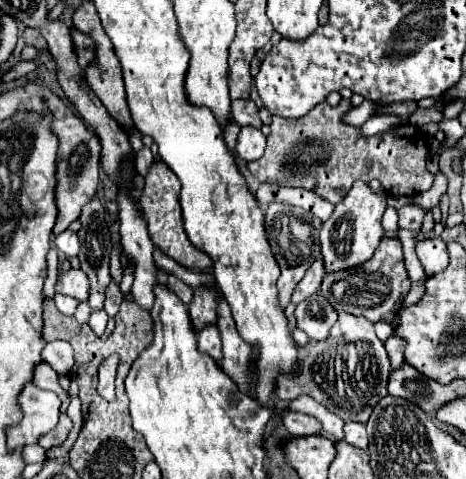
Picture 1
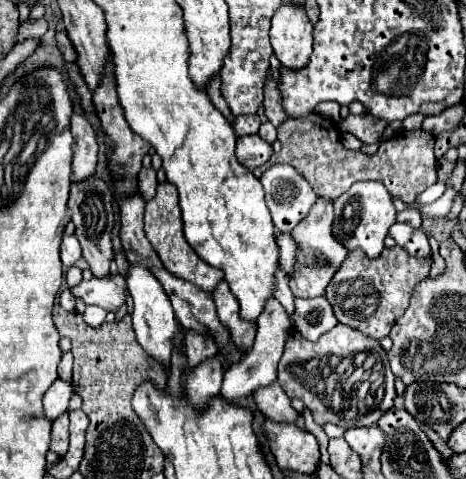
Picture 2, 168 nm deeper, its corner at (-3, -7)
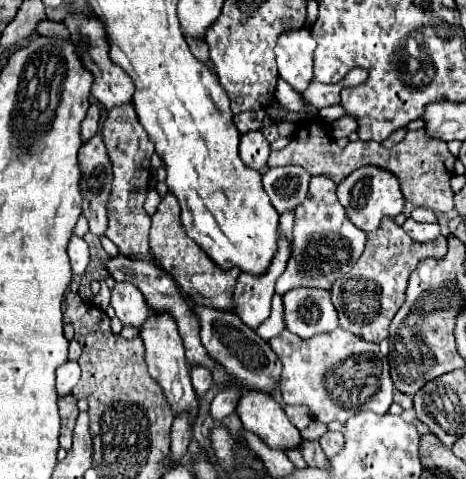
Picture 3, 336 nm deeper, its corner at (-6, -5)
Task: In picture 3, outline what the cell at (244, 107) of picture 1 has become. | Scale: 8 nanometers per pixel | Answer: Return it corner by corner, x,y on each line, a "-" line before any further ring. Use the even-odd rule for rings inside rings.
250,110
250,112
240,112
234,116
234,124
238,126
238,130
244,134
244,132
250,132
250,130
260,130
262,128
262,122
264,122
264,116
266,112
264,110

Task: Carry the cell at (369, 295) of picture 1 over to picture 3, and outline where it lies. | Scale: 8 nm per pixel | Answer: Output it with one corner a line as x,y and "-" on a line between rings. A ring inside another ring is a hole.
384,218
382,226
374,232
374,234
368,234
368,240
366,240
366,248
362,252
362,256
358,258
356,266
344,276
344,278
338,278
330,290
332,294
332,304
338,312
338,318
340,318
340,326
344,330
350,330
352,334
364,338
364,340
370,340
370,342
382,342
388,338
388,326
392,322
392,318
396,316
396,312
400,310
400,306
404,304
404,290
408,286
408,278
412,274
412,270
418,266
420,260
424,258
444,258
446,254
446,238
444,236
438,236
436,240
432,242
414,242
410,236
406,236
406,232
394,224
394,220
390,218

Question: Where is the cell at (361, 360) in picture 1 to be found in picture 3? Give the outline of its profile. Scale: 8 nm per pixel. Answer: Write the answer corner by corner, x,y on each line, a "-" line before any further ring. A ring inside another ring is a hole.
336,328
328,334
316,334
308,340
296,338
296,334
284,330
268,344
284,366
282,398
286,404
308,406
312,416
324,424
330,424
332,420
344,424
362,408
372,408
376,414
388,412
394,396
394,386
390,378
388,358
380,352
378,344
364,342
364,338
356,338
344,328

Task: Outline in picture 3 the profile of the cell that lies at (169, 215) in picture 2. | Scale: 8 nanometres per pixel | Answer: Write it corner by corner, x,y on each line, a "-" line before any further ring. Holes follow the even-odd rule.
168,192
162,198
156,214
152,216
150,250
152,250
154,258
160,262
160,266
176,280
176,284
182,288
182,292
188,294
196,304
218,308
218,310
232,310
232,290
234,290
240,270
236,270
236,268
222,270
204,254
204,250
200,250
200,246
194,240
188,238
188,234
180,222
178,200
172,192

